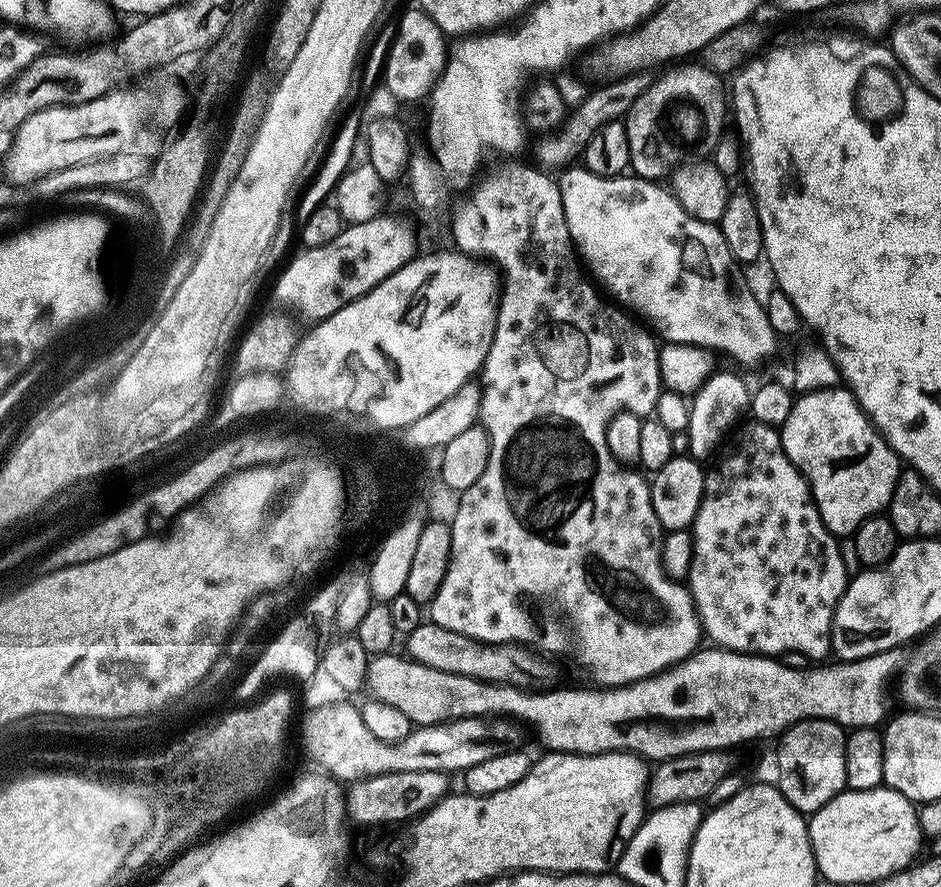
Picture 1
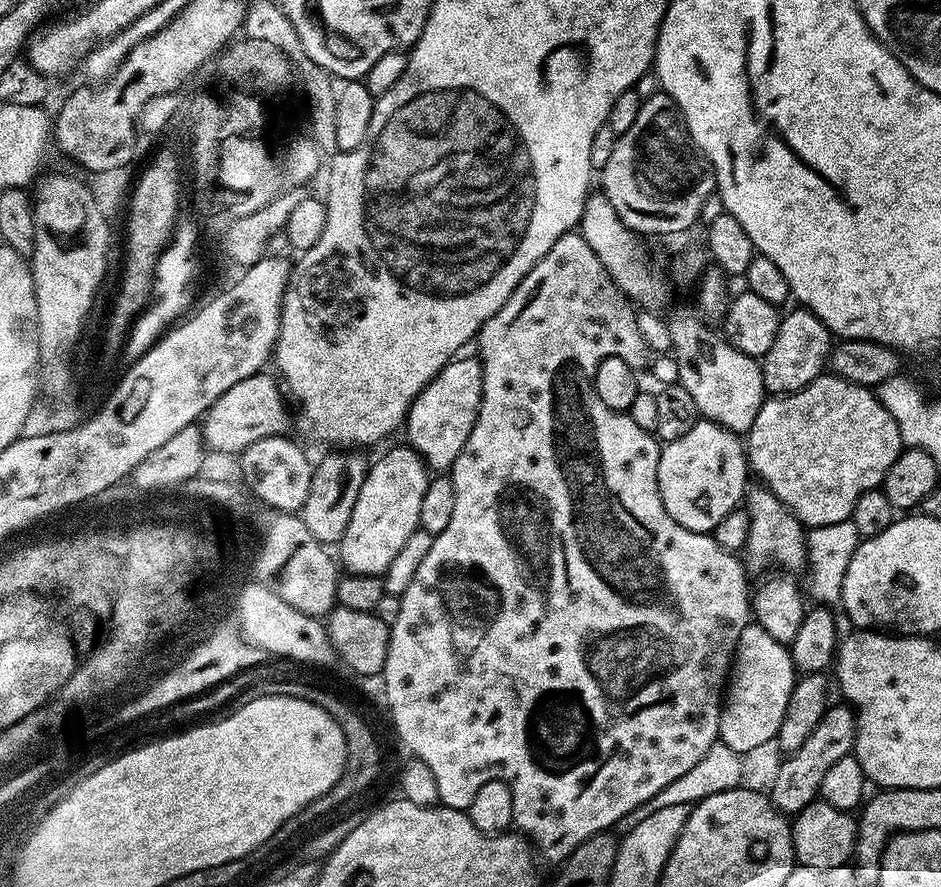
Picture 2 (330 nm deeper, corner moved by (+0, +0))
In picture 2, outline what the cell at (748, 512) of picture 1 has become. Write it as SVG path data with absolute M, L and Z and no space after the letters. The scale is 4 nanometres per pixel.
M763 486L753 487L746 496L746 511L750 518L748 531L747 563L756 568L764 568L767 564L777 564L777 569L788 574L803 573L808 563L807 535L805 525L793 514L782 501L769 489Z

